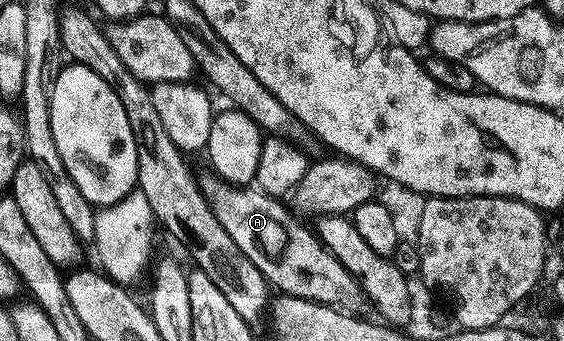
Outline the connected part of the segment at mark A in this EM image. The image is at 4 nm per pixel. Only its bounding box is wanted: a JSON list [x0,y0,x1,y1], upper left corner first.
[200,174,371,314]

